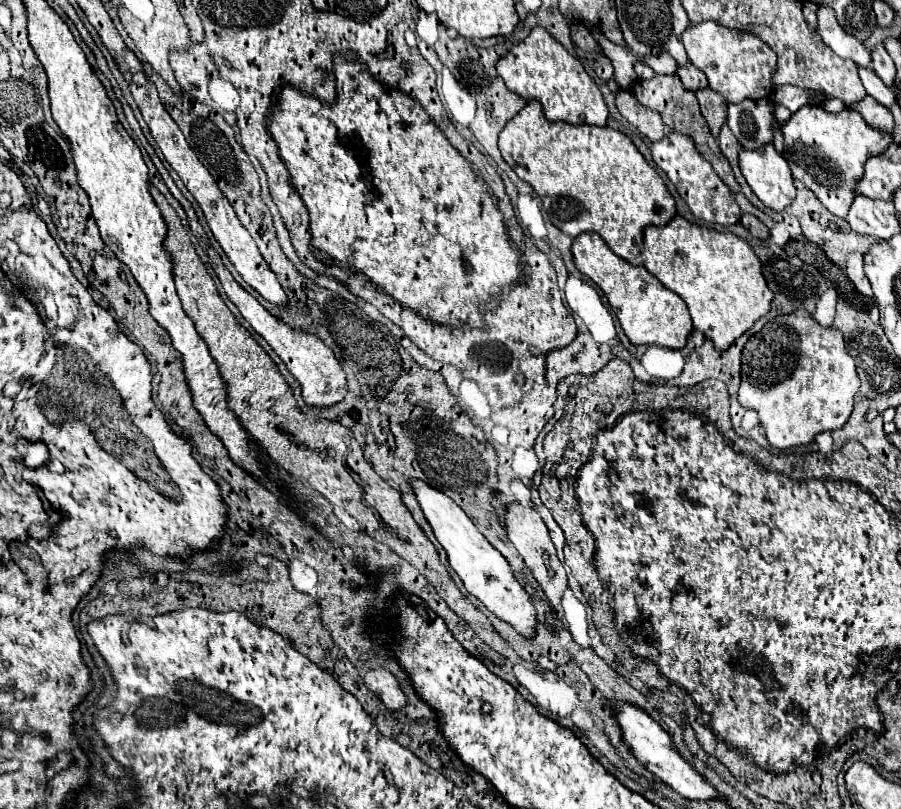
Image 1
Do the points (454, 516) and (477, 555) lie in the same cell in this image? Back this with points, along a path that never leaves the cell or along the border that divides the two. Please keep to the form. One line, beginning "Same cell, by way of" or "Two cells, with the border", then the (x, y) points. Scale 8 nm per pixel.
Same cell, by way of (460, 536)

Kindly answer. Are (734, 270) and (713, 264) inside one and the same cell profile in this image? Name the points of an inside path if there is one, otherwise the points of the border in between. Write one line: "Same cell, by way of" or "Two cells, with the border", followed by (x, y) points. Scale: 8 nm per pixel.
Same cell, by way of (724, 263)

